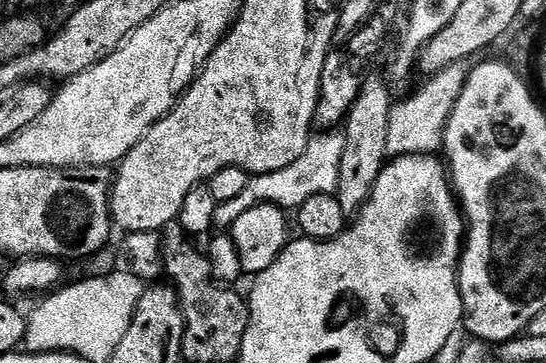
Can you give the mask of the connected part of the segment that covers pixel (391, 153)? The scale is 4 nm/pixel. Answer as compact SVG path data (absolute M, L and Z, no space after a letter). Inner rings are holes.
M465 64L450 65L444 71L429 74L426 81L415 93L407 95L392 107L392 115L388 119L387 158L406 157L409 153L425 153L434 155L442 148L442 136L448 123L448 115L452 115L452 107L460 97L460 91L466 82L468 72Z

